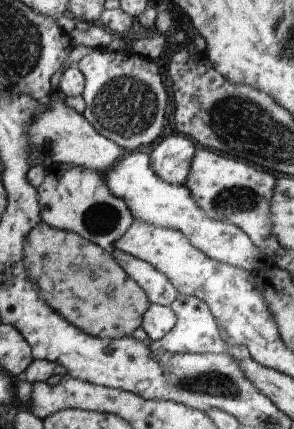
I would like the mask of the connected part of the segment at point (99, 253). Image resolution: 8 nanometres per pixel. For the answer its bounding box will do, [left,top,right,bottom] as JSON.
[24,222,151,339]

